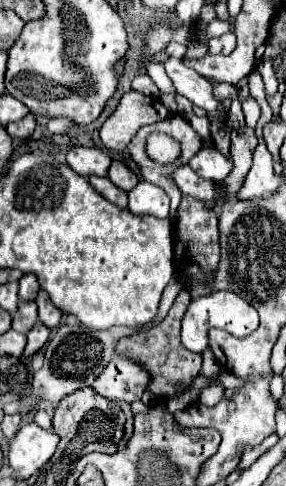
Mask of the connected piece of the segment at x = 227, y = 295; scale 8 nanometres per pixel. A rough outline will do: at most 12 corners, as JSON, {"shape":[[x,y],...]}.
{"shape":[[233,292],[193,300],[181,342],[201,354],[209,328],[247,336],[259,316]]}

